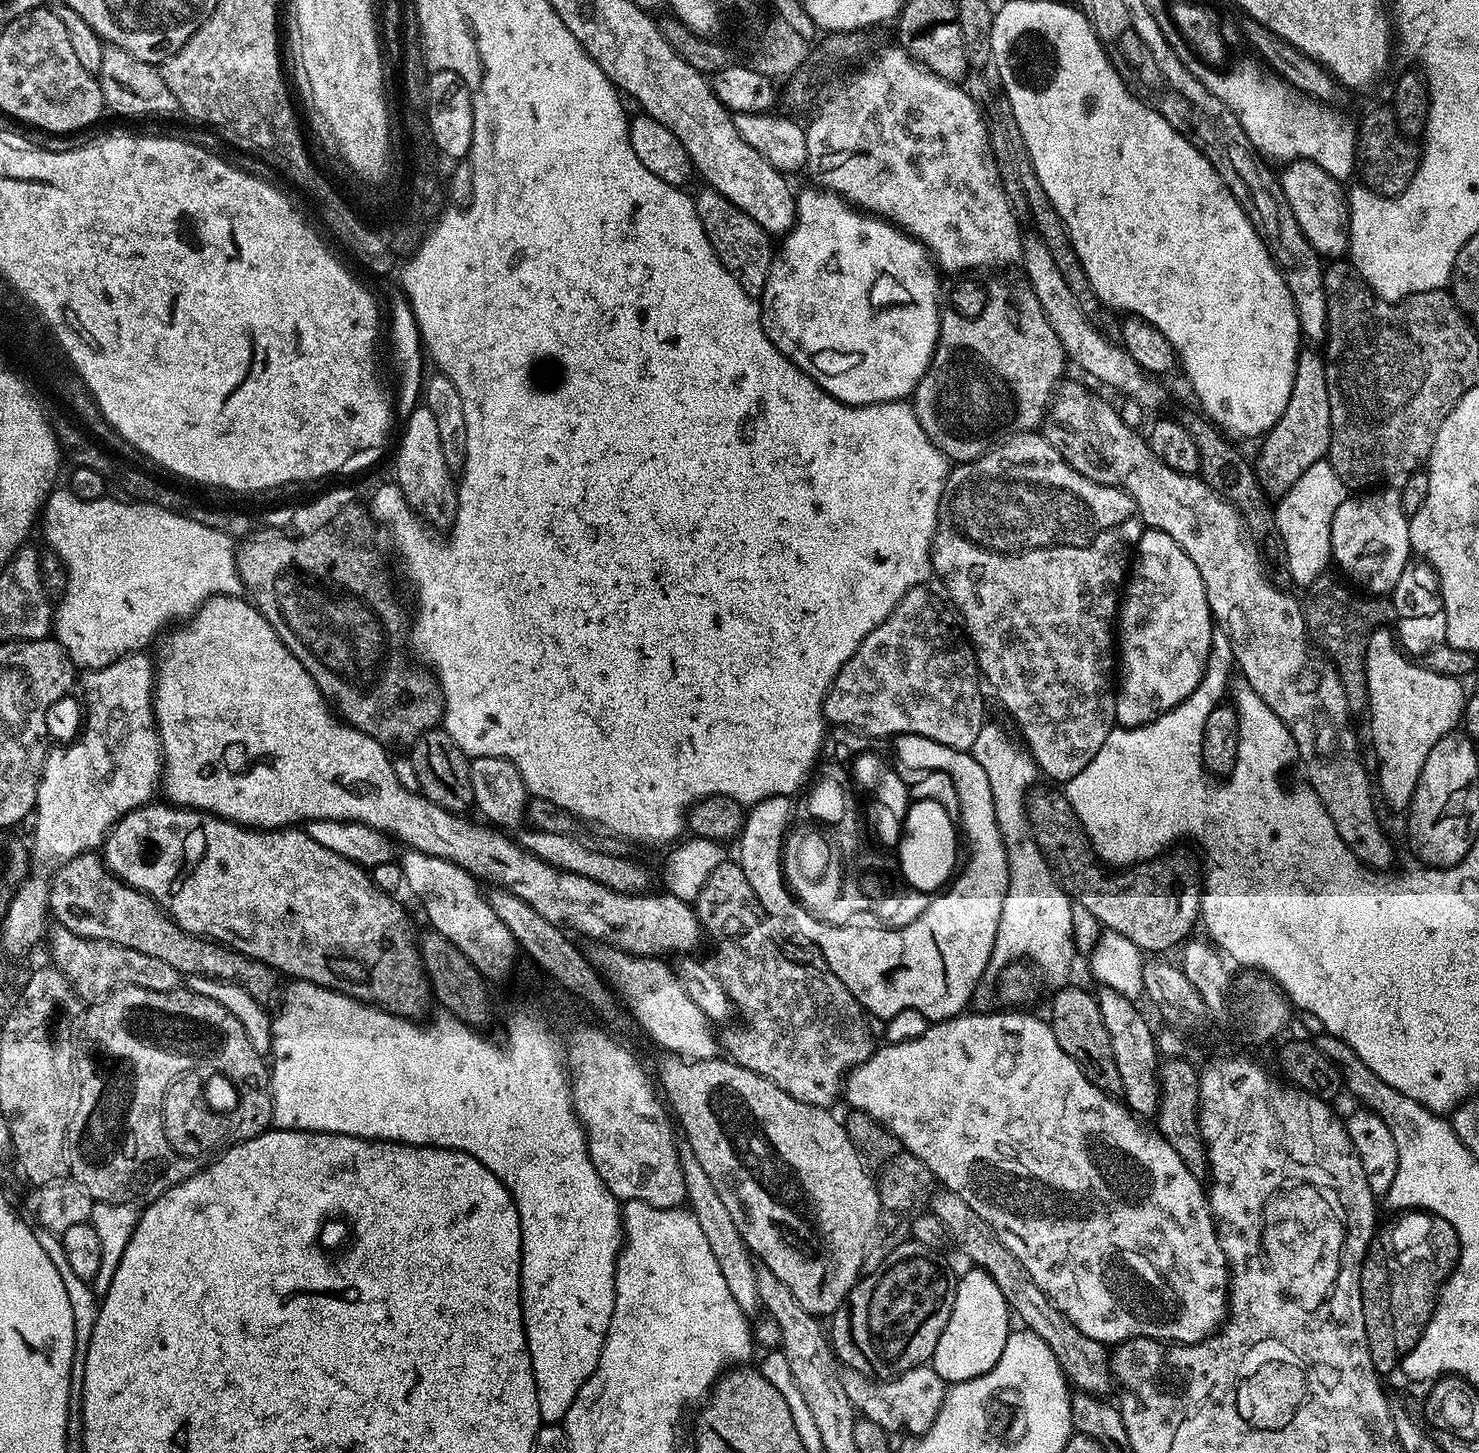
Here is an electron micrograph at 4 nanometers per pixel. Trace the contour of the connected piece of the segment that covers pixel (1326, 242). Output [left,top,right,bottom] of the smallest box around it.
[1278,160,1350,258]

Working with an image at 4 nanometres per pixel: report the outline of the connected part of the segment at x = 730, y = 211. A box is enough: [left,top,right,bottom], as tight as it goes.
[695,190,774,298]

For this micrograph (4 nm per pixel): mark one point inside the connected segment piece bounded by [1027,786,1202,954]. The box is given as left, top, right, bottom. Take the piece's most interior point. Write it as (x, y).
(1155, 903)

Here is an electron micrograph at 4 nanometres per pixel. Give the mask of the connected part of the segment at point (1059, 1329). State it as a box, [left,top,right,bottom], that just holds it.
[930,1187,1110,1394]

